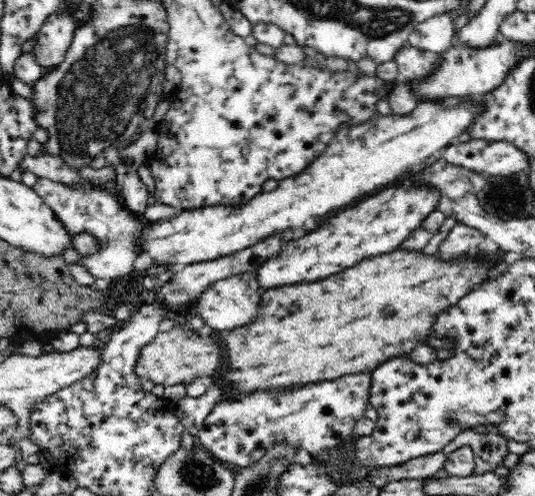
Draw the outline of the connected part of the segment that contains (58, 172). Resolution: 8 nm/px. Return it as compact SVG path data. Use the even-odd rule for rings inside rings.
M26 154L19 162L18 171L20 169L32 171L37 176L47 177L52 181L61 181L68 185L78 183L81 179L78 173L74 172L58 155L42 154L38 157L32 157L30 154Z

